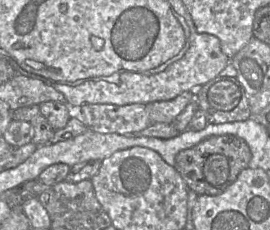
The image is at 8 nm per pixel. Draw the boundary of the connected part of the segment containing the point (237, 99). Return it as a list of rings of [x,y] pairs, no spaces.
[[[217,76],[195,90],[195,98],[208,124],[241,122],[254,117],[244,87],[236,77]]]

